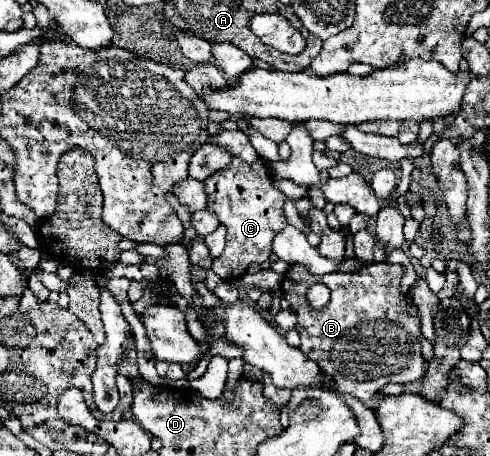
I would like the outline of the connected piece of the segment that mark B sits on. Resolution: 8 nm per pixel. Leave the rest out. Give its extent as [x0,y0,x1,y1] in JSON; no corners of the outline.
[282,264,426,402]

